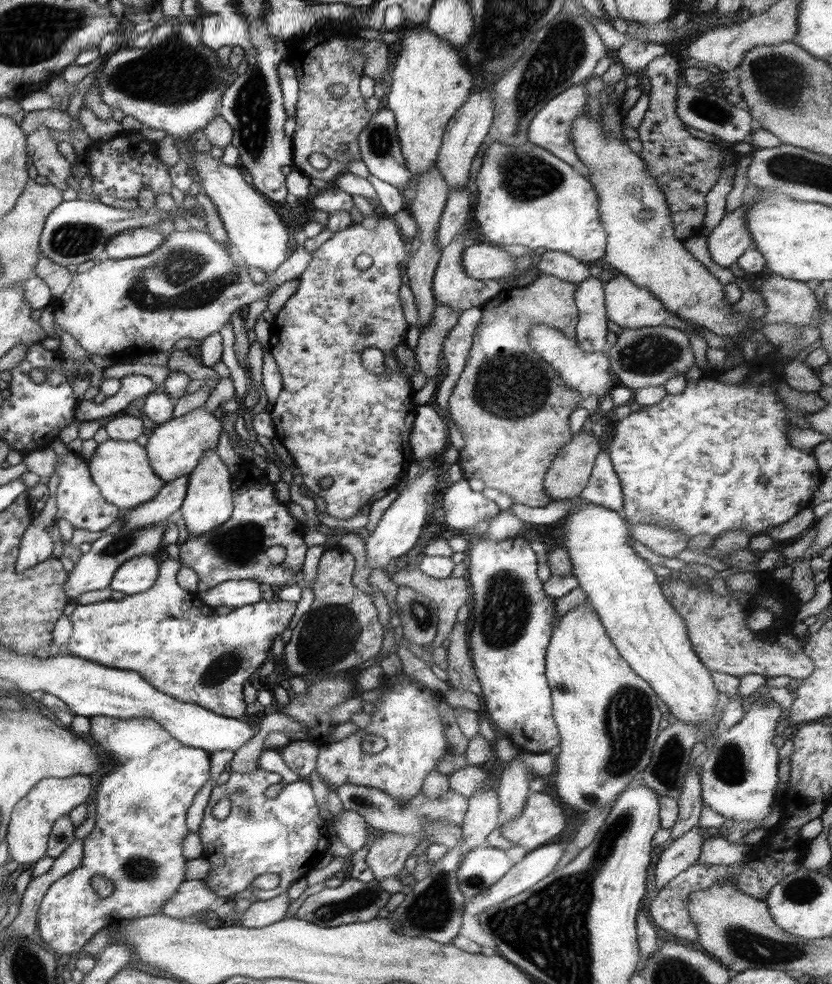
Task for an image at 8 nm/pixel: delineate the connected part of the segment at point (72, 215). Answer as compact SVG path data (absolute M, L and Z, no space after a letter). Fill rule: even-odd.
M74 198L74 200L64 200L54 209L46 214L44 225L40 237L38 238L38 252L40 256L48 258L51 262L59 266L69 266L69 264L81 264L86 260L95 258L101 251L105 250L105 244L111 240L110 238L122 230L132 229L133 227L144 227L158 223L161 219L169 217L172 222L171 216L165 211L160 211L157 207L152 206L149 210L141 210L134 208L133 210L121 210L120 208L113 208L98 202L83 201Z

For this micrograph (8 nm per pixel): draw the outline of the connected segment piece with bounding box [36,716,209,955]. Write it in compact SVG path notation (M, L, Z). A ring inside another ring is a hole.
M105 716L89 717L89 730L88 734L91 736L90 741L93 742L99 750L108 752L105 754L111 760L111 770L107 772L98 784L96 793L94 794L96 807L95 807L95 823L91 831L82 839L82 859L77 868L67 872L67 874L57 877L55 882L52 882L42 896L38 911L36 913L36 939L40 941L43 947L50 948L59 955L77 953L83 945L85 945L90 938L92 938L101 929L117 923L121 920L137 919L142 917L149 917L157 914L162 909L162 906L170 900L179 885L184 881L183 873L185 866L185 859L182 858L182 842L188 835L188 830L185 827L185 812L191 806L193 796L199 792L199 788L207 782L209 778L209 758L201 753L199 750L194 750L191 747L183 746L174 739L171 735L167 734L166 730L157 722L150 719L129 719L117 720L115 718L108 718ZM96 874L100 874L106 878L112 886L111 892L104 897L100 897L91 886L91 881Z

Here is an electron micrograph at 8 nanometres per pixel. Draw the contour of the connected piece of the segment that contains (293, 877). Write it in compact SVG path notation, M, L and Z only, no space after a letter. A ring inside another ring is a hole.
M258 768L245 774L230 772L224 784L212 787L197 834L203 849L202 857L210 866L202 881L217 896L229 897L241 892L253 878L271 872L279 877L278 885L269 890L254 888L249 897L255 901L269 900L305 877L326 852L329 846L328 823L317 815L309 783L301 779L287 783L276 797L267 799L263 795L265 788L280 780L279 774ZM237 788L243 791L238 793ZM221 798L229 800L230 811L223 820L218 820L211 815L211 808Z

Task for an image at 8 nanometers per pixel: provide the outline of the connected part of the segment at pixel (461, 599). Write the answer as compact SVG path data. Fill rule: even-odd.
M405 567L391 577L395 586L405 586L430 598L436 606L438 625L436 635L428 645L428 650L440 646L441 641L448 638L455 621L455 613L471 598L465 577L443 578L437 580L421 573L419 569L410 570Z

